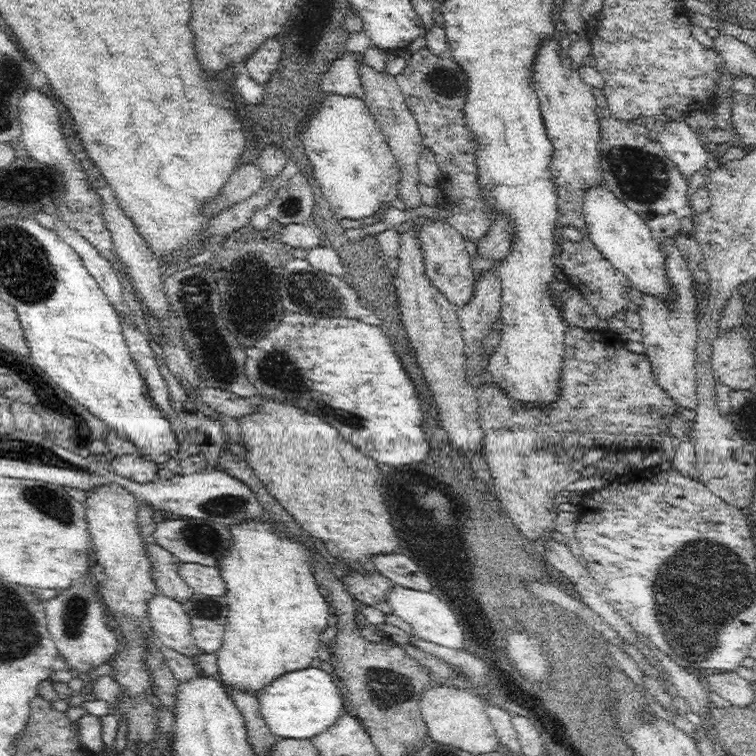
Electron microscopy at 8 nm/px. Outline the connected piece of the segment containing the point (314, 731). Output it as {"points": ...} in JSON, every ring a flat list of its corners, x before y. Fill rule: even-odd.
{"points":[[310,666,285,674,266,688,259,702,270,730,284,739,311,739,333,727,346,708,345,698,327,666]]}

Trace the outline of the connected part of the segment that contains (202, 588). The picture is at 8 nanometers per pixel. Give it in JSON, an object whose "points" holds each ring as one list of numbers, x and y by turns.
{"points":[[182,564,182,577,195,592,213,597,226,597,228,585,222,575,222,570,210,568,202,564]]}

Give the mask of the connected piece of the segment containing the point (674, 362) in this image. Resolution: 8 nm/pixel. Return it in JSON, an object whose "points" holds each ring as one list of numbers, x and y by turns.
{"points":[[673,241,666,242,666,251,668,251,668,275,678,289,680,300,678,300,677,311,670,312,656,299,643,296,643,302,638,311,642,319,639,332,642,334,643,354,650,363,650,375,654,379,654,383,664,391,666,396,670,397,672,404,675,404,676,408,684,408,684,411,698,411,700,401,698,398,698,368,696,366,698,323,695,315,695,289,690,269]]}

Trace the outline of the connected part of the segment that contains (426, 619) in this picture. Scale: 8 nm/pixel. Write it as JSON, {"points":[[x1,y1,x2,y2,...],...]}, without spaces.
{"points":[[396,586,394,592,390,592,388,604,392,607,394,614,403,618,406,624,410,624,412,632,419,638,430,643,436,643,443,647,453,649,464,648,465,632,458,620,456,613,444,604,434,593,418,592]]}

